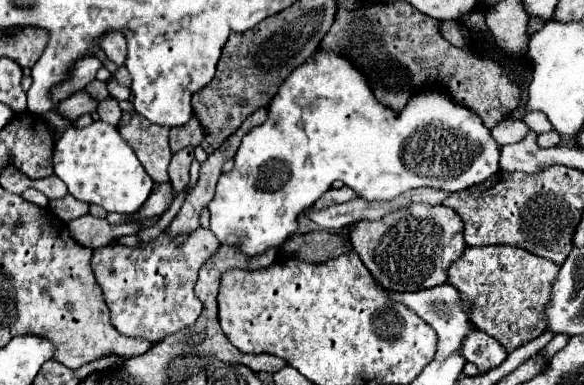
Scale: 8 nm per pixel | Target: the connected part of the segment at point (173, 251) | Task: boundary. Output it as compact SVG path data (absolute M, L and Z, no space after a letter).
M200 227L180 237L160 233L150 243L140 241L138 247L124 247L118 243L98 247L92 255L92 271L104 291L104 301L112 315L112 327L122 335L160 343L182 327L192 325L202 311L202 303L194 292L196 277L218 245L220 241L212 231Z

